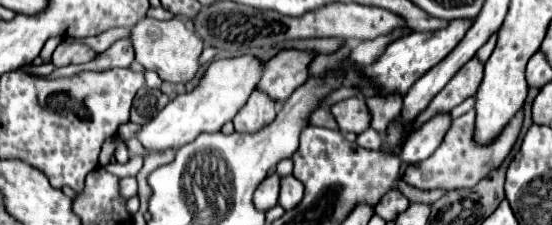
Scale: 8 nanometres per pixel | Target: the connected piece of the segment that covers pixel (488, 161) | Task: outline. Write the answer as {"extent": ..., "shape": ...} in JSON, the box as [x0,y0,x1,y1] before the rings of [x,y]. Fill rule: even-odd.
{"extent":[403,110,523,190],"shape":[[[469,110],[461,118],[453,120],[451,128],[445,134],[443,144],[427,160],[423,160],[423,164],[415,164],[415,168],[405,168],[403,180],[421,190],[471,188],[479,180],[483,180],[491,170],[501,166],[501,162],[507,158],[521,132],[521,124],[523,124],[523,110],[513,116],[511,124],[507,124],[507,128],[503,128],[503,132],[495,140],[491,140],[491,144],[479,144],[475,142],[475,110]]]}

